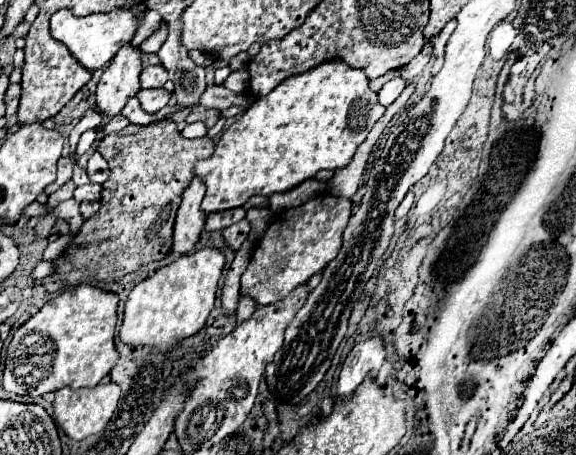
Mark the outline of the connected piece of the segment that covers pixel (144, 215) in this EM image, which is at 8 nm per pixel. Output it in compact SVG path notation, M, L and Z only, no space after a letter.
M157 121L151 125L127 125L125 129L107 135L97 151L109 161L109 179L103 183L99 211L87 219L81 231L71 239L69 247L53 261L53 273L41 279L41 285L47 293L61 293L67 287L77 287L87 281L105 281L115 283L123 279L127 273L149 265L153 261L161 261L171 251L173 239L173 223L181 203L181 195L187 189L187 183L193 179L193 165L199 159L207 159L213 155L215 143L209 137L201 139L185 139L173 121Z

